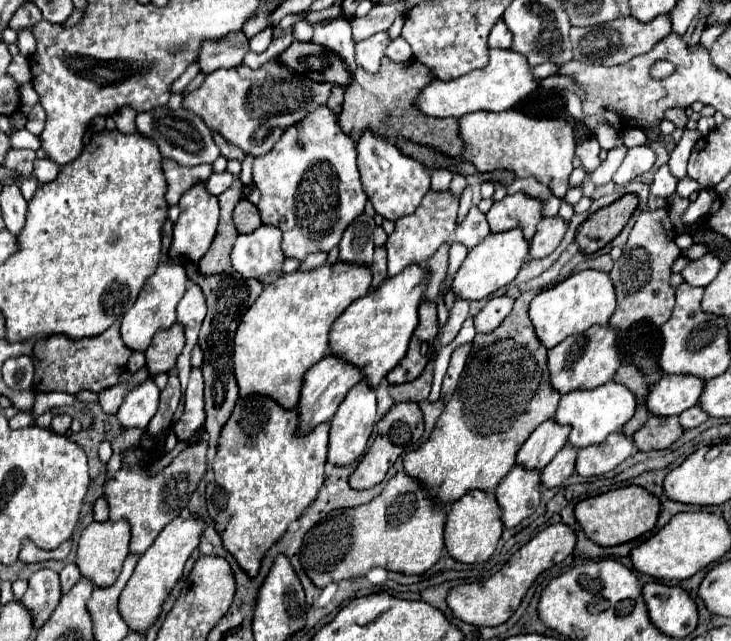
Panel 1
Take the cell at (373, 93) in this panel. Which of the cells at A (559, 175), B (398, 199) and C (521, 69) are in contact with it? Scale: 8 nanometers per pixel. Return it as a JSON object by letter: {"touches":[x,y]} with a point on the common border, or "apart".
{"A":{"touches":[459,138]},"B":{"touches":[374,134]},"C":{"touches":[425,115]}}

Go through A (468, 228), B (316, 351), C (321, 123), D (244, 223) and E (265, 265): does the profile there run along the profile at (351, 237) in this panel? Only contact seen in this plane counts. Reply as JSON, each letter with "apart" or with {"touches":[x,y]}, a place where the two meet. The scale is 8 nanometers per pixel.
{"A":"apart","B":{"touches":[354,264]},"C":{"touches":[347,226]},"D":"apart","E":"apart"}

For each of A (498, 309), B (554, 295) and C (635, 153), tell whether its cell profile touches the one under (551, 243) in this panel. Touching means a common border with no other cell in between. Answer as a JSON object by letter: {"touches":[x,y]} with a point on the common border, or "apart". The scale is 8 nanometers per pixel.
{"A":"apart","B":"apart","C":"apart"}

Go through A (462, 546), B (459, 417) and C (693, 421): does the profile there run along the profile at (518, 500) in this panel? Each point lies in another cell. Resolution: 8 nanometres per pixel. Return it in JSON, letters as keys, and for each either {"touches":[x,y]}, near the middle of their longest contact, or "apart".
{"A":{"touches":[499,510]},"B":{"touches":[502,478]},"C":"apart"}

